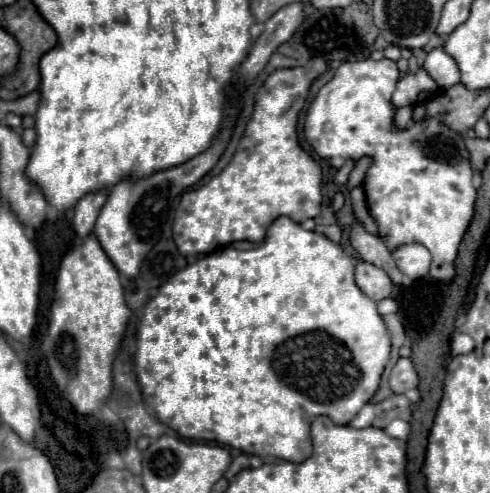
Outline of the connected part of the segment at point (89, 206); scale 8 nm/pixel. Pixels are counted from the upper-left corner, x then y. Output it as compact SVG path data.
M92 192L88 196L84 196L76 208L74 208L74 232L84 240L86 236L92 234L94 230L94 222L100 214L100 208L106 202L106 192Z

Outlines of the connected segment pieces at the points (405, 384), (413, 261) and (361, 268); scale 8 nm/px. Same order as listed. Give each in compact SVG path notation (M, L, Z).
M400 358L394 364L392 374L390 374L390 388L392 388L392 392L400 394L400 392L406 392L406 390L416 388L416 386L418 386L418 376L416 376L412 360L410 358Z
M404 244L392 250L392 258L396 260L396 266L412 280L424 278L430 270L432 256L426 246L420 244Z
M370 262L356 264L356 284L366 296L370 296L376 302L382 298L388 298L394 286L388 274Z

